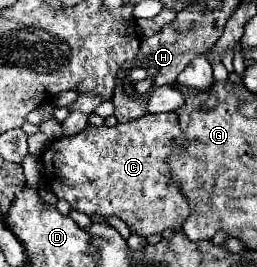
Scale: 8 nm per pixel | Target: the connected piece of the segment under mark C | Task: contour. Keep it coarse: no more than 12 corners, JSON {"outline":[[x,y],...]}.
{"outline":[[175,112],[89,124],[41,156],[57,198],[151,236],[189,204]]}

